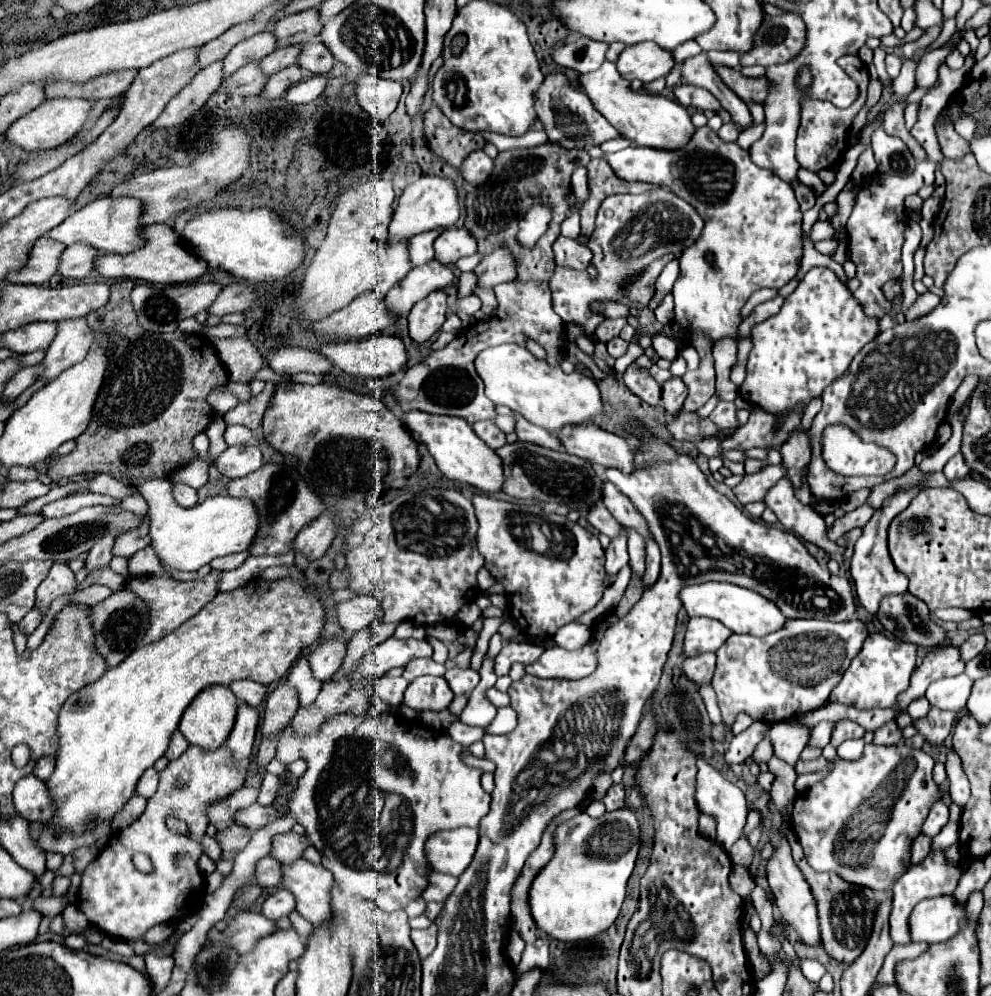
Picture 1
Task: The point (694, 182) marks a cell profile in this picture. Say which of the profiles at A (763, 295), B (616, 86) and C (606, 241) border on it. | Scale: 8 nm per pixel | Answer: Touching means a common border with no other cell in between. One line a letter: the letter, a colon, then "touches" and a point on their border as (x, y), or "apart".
A: touches (752, 294)
B: touches (665, 149)
C: touches (691, 206)

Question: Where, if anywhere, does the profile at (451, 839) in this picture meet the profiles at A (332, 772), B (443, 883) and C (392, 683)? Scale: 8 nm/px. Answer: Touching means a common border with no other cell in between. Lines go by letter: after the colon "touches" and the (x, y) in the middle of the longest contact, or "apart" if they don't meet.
A: touches (436, 833)
B: touches (446, 873)
C: apart

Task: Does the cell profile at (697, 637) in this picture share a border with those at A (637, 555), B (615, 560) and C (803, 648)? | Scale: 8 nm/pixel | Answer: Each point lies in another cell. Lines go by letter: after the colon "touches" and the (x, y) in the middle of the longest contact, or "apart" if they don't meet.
A: apart
B: apart
C: touches (723, 643)

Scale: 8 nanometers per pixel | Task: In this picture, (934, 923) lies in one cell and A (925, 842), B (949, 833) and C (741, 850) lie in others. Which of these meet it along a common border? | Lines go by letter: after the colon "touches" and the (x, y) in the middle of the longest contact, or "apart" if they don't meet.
A: apart
B: apart
C: apart

